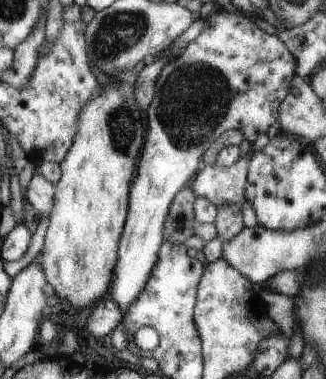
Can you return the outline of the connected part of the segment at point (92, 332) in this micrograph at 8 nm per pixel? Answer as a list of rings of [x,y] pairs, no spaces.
[[[103,297],[95,307],[90,309],[90,315],[86,321],[86,328],[90,337],[103,338],[122,321],[123,311],[110,297]]]

